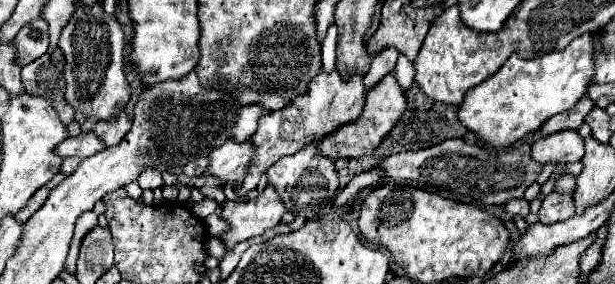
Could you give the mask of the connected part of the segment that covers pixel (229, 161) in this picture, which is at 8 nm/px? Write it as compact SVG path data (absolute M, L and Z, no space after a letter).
M226 141L224 145L220 145L218 149L212 149L208 153L210 163L208 163L204 175L216 177L222 187L228 183L236 185L242 181L252 153L254 153L252 141L246 141L246 143Z

